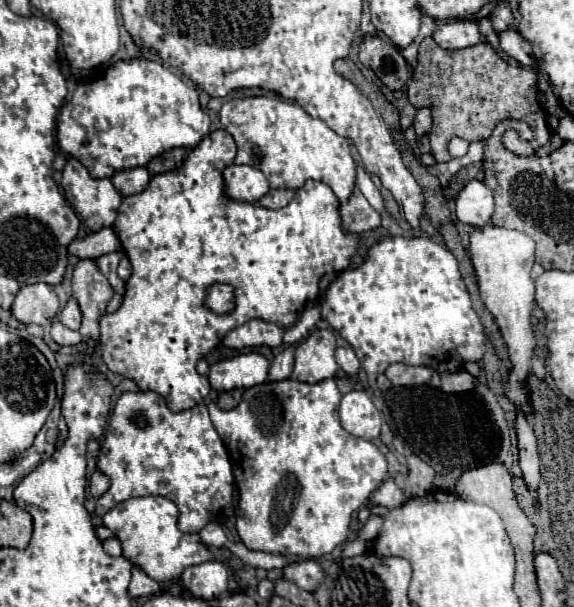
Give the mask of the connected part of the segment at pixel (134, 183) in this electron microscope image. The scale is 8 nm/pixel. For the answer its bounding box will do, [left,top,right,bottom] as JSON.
[111,167,151,197]

